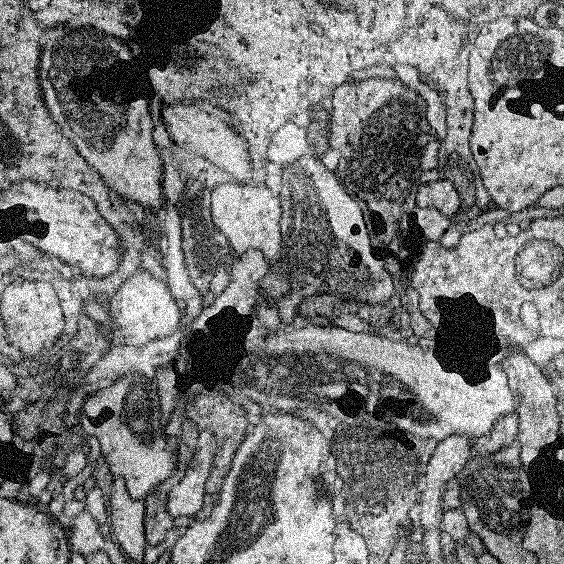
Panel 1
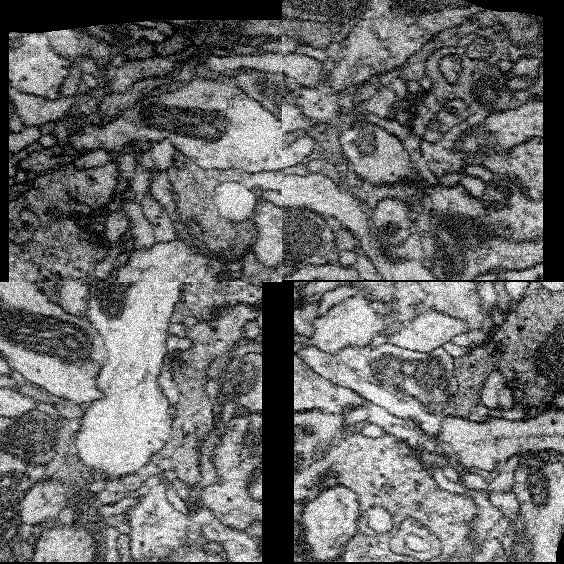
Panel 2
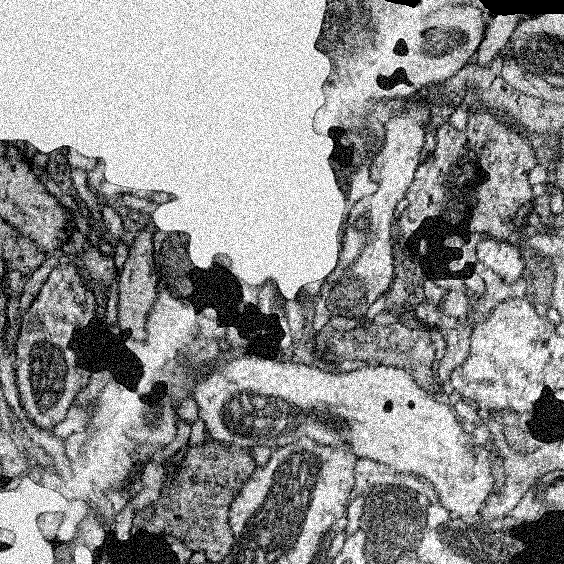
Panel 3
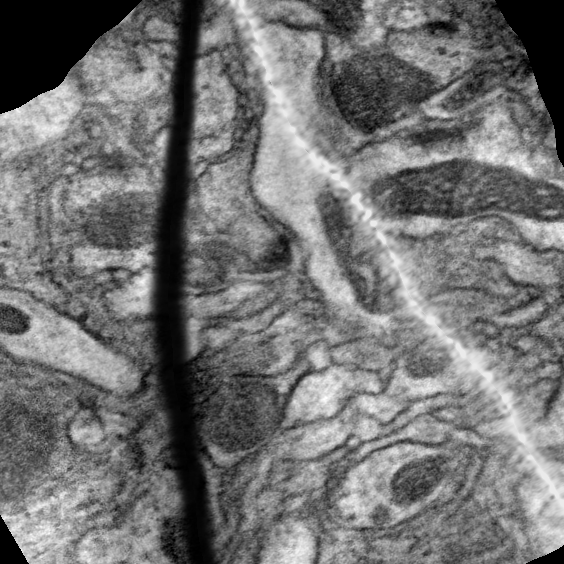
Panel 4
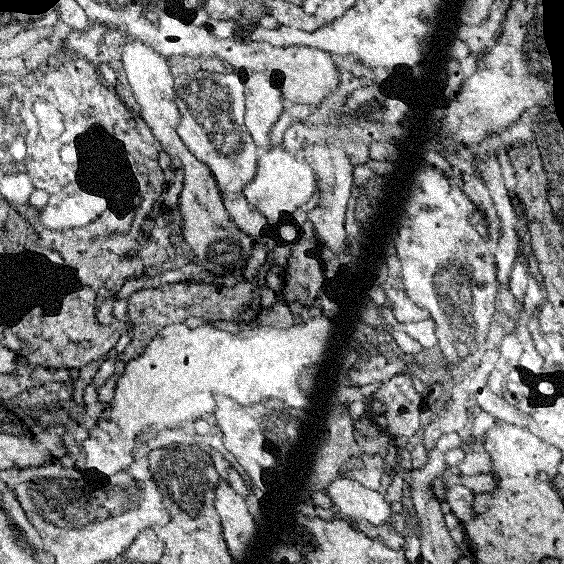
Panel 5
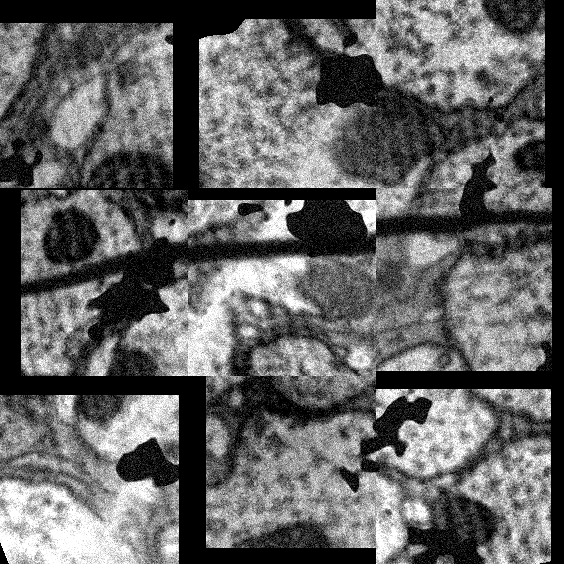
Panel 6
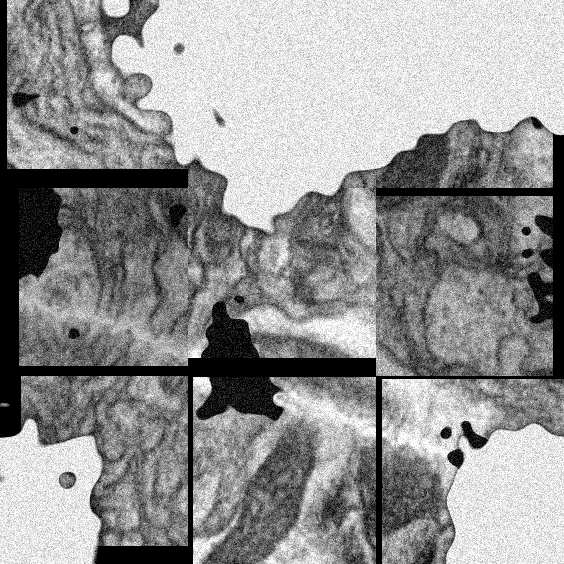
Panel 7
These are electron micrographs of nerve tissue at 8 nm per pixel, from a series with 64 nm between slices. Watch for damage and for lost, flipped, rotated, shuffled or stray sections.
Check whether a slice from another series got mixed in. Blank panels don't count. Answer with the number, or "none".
6

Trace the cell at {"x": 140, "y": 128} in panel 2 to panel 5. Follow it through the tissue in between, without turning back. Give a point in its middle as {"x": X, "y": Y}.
{"x": 448, "y": 266}

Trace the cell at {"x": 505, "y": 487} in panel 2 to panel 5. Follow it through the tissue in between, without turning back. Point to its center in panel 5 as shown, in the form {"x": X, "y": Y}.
{"x": 84, "y": 43}

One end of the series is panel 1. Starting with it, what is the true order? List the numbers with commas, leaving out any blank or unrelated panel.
1, 7, 4, 3, 5, 2

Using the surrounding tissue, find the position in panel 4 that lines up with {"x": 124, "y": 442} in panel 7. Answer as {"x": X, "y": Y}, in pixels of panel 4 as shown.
{"x": 500, "y": 353}

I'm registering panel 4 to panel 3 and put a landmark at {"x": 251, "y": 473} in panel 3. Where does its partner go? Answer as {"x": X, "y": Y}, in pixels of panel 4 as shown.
{"x": 412, "y": 237}

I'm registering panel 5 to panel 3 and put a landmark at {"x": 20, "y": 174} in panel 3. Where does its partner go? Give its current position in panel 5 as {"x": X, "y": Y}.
{"x": 478, "y": 89}

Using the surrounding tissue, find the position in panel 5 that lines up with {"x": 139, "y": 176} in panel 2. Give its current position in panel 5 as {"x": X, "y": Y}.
{"x": 402, "y": 354}

